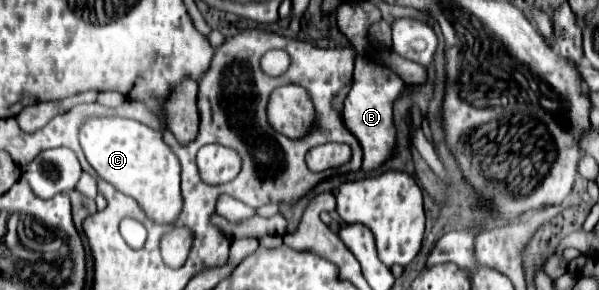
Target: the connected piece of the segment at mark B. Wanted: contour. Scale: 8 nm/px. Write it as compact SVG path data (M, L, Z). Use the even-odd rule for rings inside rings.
M356 56L354 60L354 84L350 88L348 98L344 100L344 118L346 126L354 130L354 136L360 140L362 150L364 150L364 164L362 172L372 172L380 168L386 160L394 156L396 150L396 128L394 128L394 118L392 118L392 102L400 94L404 86L404 80L396 76L390 68L374 64L366 60L364 56ZM356 74L360 74L360 86L356 86Z

